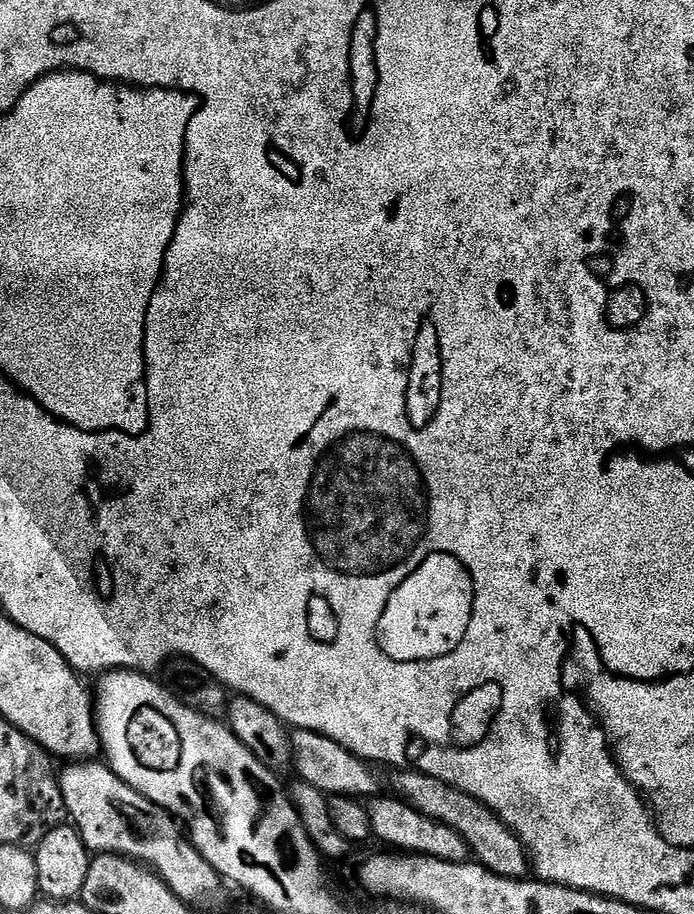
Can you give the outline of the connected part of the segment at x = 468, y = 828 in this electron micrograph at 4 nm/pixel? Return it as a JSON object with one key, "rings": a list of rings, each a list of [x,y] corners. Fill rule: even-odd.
{"rings":[[[396,770],[393,773],[391,791],[414,810],[426,814],[426,818],[434,818],[434,822],[450,826],[450,830],[467,842],[469,853],[495,876],[519,880],[529,875],[530,857],[519,836],[481,800],[425,772]]]}

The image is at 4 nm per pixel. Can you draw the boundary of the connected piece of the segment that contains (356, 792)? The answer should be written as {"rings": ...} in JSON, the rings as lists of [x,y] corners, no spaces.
{"rings":[[[305,728],[295,729],[292,738],[292,764],[295,775],[301,780],[318,786],[328,796],[351,796],[353,798],[375,798],[381,795],[380,776],[367,760],[361,760],[338,742]]]}

